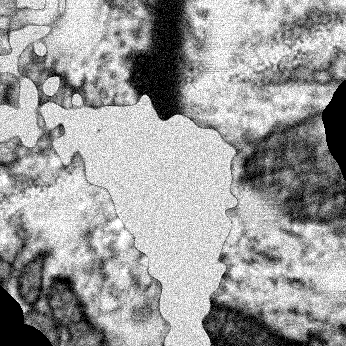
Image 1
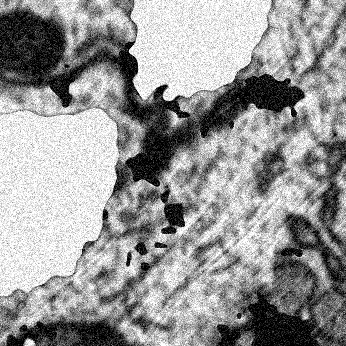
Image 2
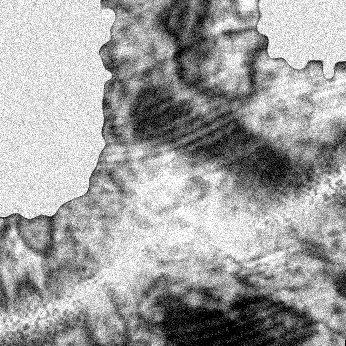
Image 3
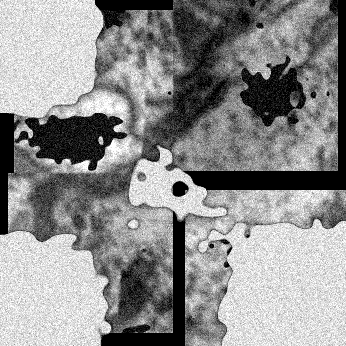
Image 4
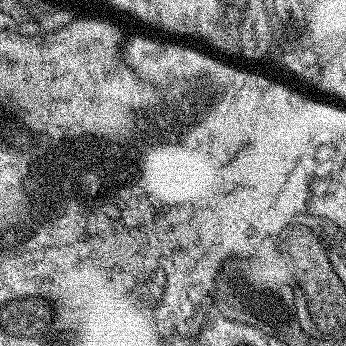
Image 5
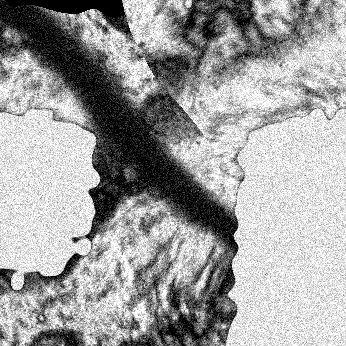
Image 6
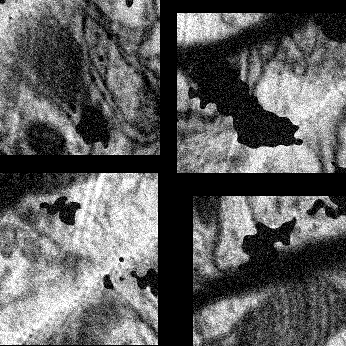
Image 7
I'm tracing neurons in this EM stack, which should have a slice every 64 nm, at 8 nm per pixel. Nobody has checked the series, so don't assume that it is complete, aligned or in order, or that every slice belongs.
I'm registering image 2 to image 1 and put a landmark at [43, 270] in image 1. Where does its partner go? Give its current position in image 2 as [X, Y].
[318, 254]

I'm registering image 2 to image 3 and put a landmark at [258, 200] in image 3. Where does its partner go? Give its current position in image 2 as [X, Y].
[136, 209]

